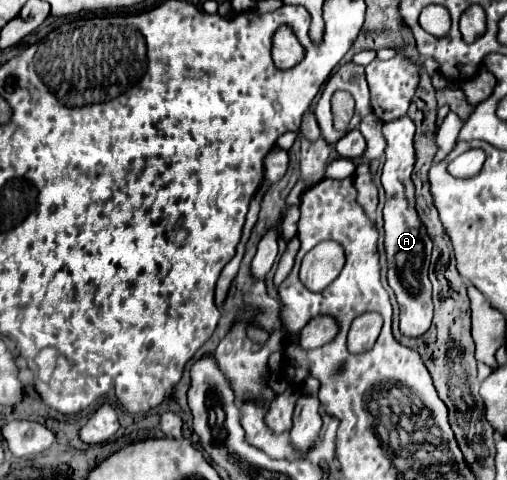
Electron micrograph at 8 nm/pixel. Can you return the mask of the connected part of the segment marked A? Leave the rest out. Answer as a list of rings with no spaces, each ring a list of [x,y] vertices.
[[[402,117],[382,127],[386,141],[386,163],[382,167],[382,187],[386,191],[384,205],[384,247],[388,255],[388,285],[392,287],[400,305],[400,331],[408,337],[420,337],[432,323],[432,285],[428,281],[428,265],[432,255],[432,241],[416,211],[416,193],[412,183],[412,171],[416,163],[414,151],[416,127],[412,119]]]

